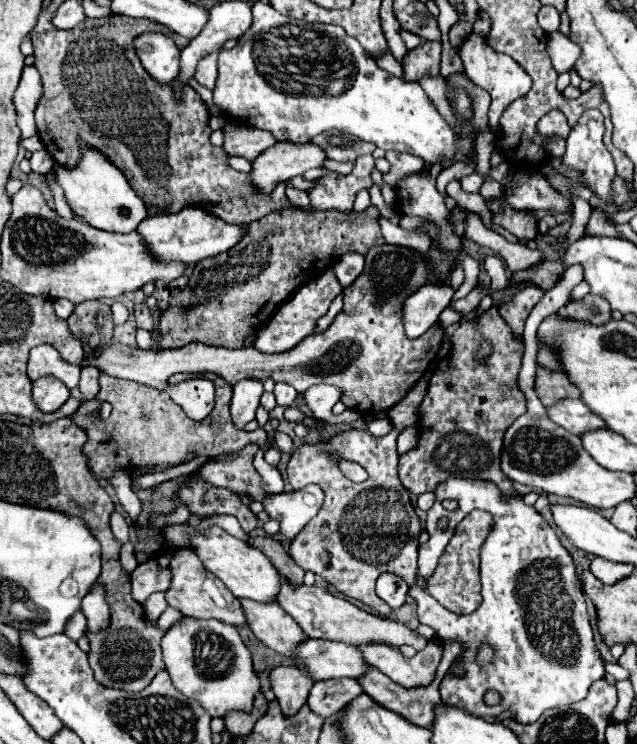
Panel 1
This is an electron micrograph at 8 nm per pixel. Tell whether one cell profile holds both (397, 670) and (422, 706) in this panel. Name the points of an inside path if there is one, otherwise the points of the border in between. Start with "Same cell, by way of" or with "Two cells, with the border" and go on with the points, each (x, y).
Two cells, with the border (367, 665), (374, 665), (378, 670), (381, 670), (386, 676), (389, 676), (394, 682), (397, 682), (404, 688), (428, 687), (435, 680)

